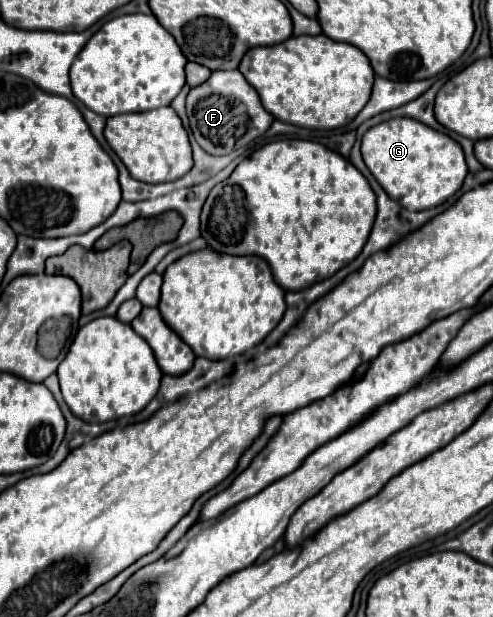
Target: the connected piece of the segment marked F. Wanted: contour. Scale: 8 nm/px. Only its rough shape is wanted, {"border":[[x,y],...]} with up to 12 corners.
{"border":[[240,71],[190,89],[186,113],[206,153],[228,155],[274,121]]}

